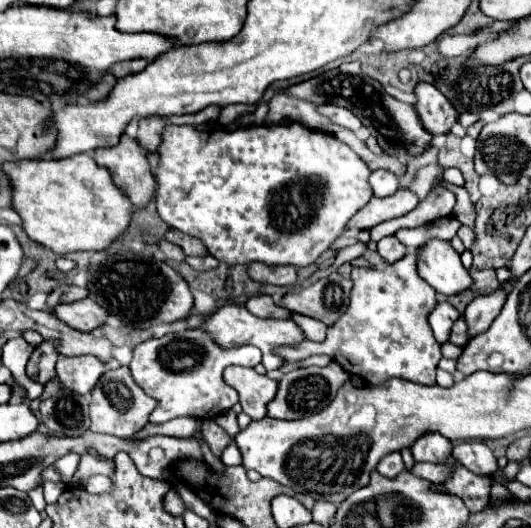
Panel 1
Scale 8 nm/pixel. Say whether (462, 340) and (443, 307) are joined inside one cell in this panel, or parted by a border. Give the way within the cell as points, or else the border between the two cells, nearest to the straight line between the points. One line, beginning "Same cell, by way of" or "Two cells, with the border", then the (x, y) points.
Two cells, with the border (449, 341), (453, 325), (456, 323), (456, 320), (459, 320), (462, 316)

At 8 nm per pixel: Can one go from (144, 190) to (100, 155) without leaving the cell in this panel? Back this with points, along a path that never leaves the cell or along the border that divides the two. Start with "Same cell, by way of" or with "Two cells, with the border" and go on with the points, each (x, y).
Same cell, by way of (123, 171)

